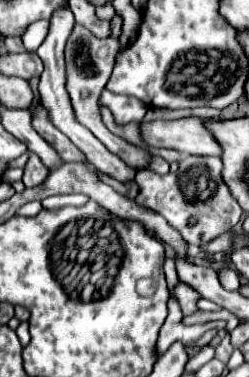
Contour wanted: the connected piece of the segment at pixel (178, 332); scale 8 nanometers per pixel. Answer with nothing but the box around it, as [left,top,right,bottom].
[157,298,226,356]

